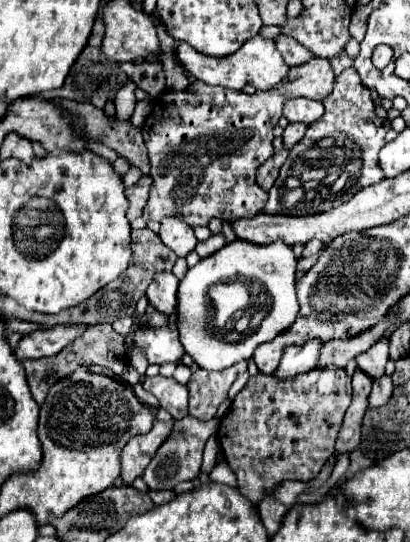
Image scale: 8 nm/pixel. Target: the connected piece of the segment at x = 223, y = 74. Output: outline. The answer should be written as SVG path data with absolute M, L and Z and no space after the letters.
M260 35L246 41L246 45L242 45L242 49L238 49L238 53L232 53L230 57L206 57L202 53L194 51L190 45L178 43L176 59L186 69L186 73L190 73L194 79L204 81L206 85L220 85L226 89L242 89L246 83L254 85L256 89L270 89L276 83L280 83L290 69L284 63L278 49L274 47L274 43Z

